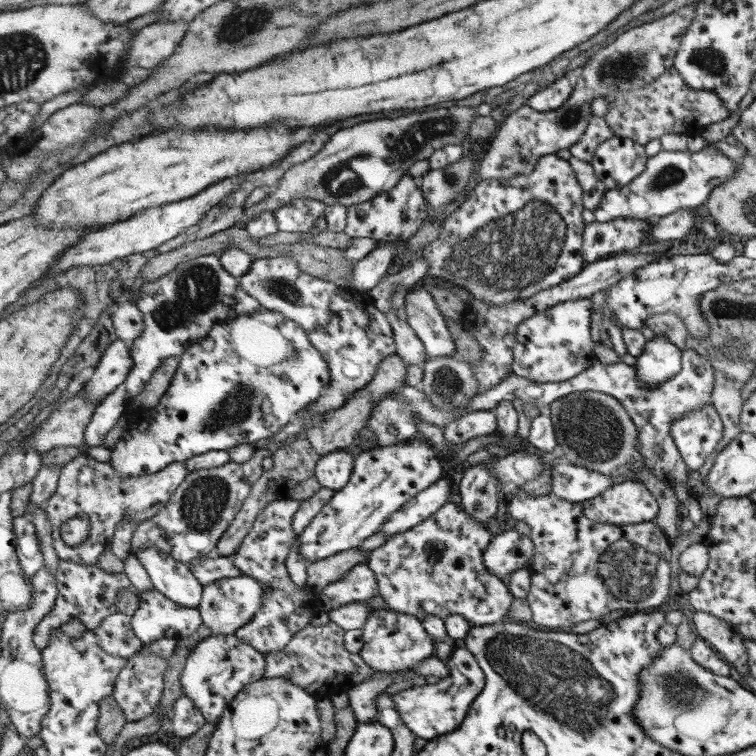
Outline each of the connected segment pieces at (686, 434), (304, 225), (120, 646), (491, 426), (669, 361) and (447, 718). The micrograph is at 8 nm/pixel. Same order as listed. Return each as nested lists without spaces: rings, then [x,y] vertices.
[[[703,406],[685,412],[671,422],[670,436],[687,468],[697,470],[714,452],[723,435],[722,422],[715,408]]]
[[[302,198],[291,201],[274,213],[283,232],[307,233],[315,227],[315,223],[328,207],[325,202]]]
[[[115,613],[108,616],[94,630],[104,652],[121,659],[130,659],[144,646],[143,640],[133,630],[132,617]]]
[[[495,409],[481,410],[467,414],[443,428],[446,440],[451,443],[466,443],[467,441],[495,433],[498,426],[498,413]]]
[[[663,336],[646,342],[641,355],[635,357],[635,377],[643,389],[655,389],[673,379],[680,370],[680,350]]]
[[[468,648],[457,649],[447,662],[451,673],[433,685],[413,686],[393,695],[393,701],[405,724],[419,737],[433,740],[441,735],[453,733],[466,720],[475,702],[483,692],[487,677],[477,658]]]

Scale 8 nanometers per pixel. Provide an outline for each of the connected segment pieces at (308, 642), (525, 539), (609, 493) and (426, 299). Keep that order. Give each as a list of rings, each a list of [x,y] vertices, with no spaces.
[[[329,621],[326,625],[307,625],[295,635],[283,651],[269,653],[265,661],[267,668],[264,678],[287,678],[305,688],[315,696],[324,696],[332,686],[349,687],[375,677],[379,670],[364,662],[359,655],[349,653],[344,644],[346,630],[336,622]]]
[[[514,528],[496,535],[487,546],[483,559],[493,575],[502,577],[526,568],[534,554],[534,540]]]
[[[622,481],[584,504],[586,516],[599,523],[615,525],[653,522],[656,500],[641,481]]]
[[[421,286],[409,291],[406,300],[408,323],[424,342],[428,358],[456,354],[455,338],[434,293],[428,287]]]

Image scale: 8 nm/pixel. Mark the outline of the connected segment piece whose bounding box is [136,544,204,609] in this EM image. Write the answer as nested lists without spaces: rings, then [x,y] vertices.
[[[155,544],[137,552],[136,556],[149,571],[155,589],[181,606],[198,608],[204,588],[189,564],[179,562],[173,556],[161,552]]]

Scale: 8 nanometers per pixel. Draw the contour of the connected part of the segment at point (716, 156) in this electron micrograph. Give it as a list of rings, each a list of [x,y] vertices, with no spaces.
[[[707,144],[695,153],[667,152],[659,150],[649,156],[646,168],[625,187],[608,189],[599,209],[593,213],[599,222],[611,222],[617,218],[639,218],[654,221],[675,210],[700,208],[707,200],[711,189],[730,180],[737,161],[729,160],[722,150]]]

